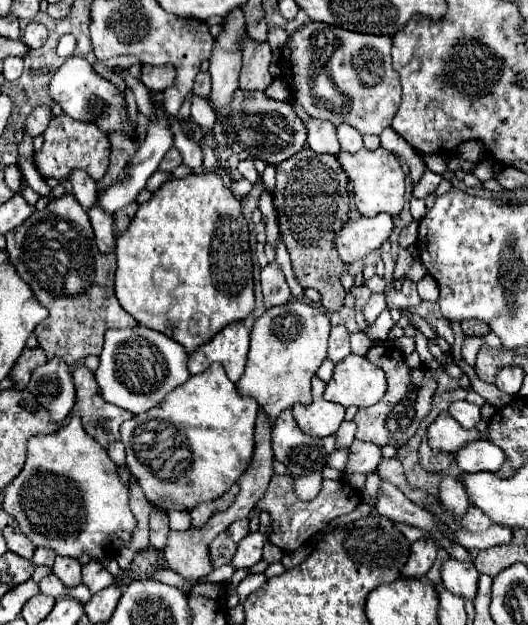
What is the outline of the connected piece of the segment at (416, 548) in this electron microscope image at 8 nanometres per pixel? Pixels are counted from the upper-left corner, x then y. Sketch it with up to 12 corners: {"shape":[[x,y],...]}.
{"shape":[[418,539],[402,569],[404,577],[424,577],[434,565],[438,545]]}

